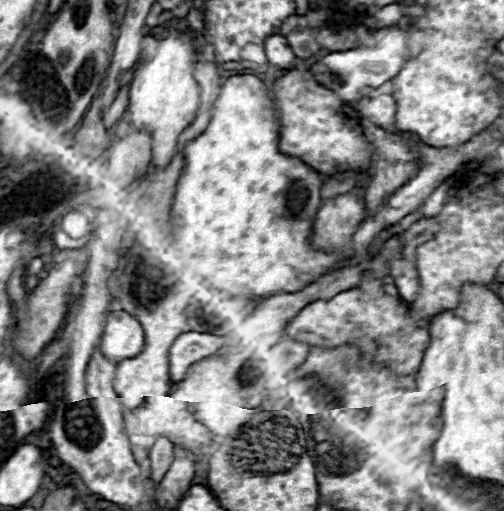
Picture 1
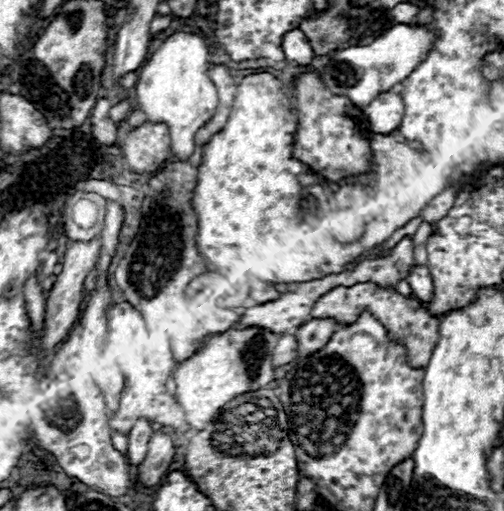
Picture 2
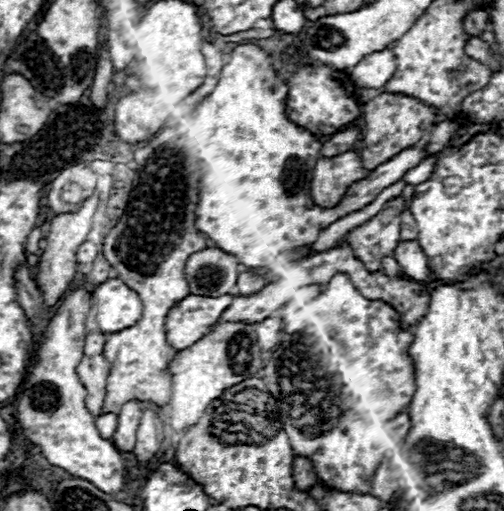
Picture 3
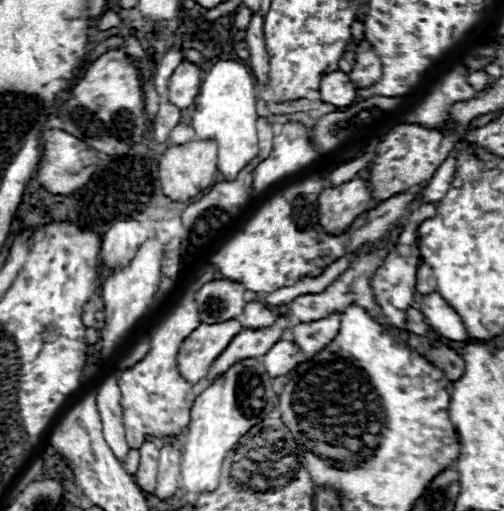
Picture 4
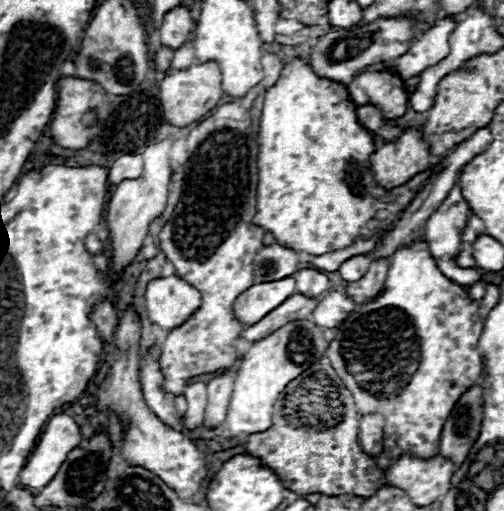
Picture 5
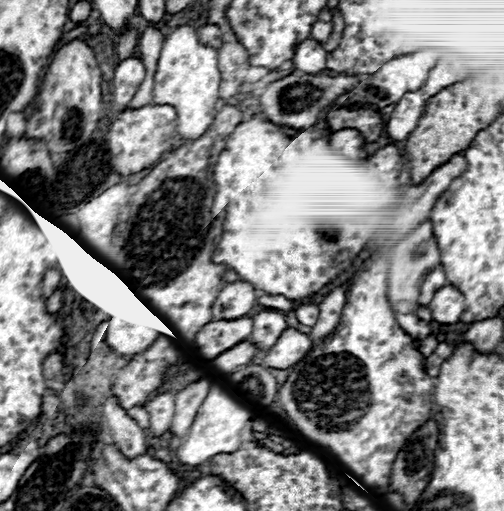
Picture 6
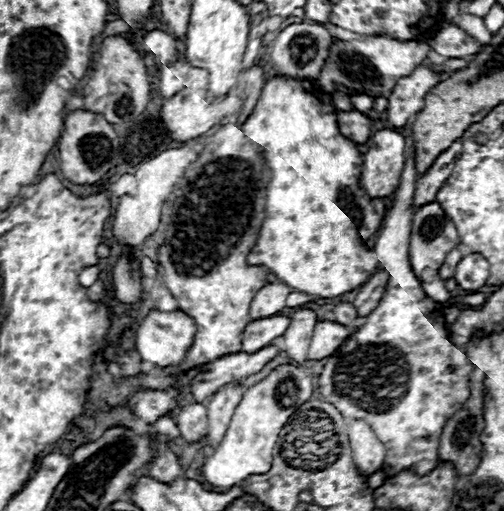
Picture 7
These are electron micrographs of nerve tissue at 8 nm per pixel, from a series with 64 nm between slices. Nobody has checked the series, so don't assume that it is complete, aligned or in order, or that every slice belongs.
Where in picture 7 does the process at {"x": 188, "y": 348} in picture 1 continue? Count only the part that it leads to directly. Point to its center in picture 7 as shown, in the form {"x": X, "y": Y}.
{"x": 257, "y": 334}

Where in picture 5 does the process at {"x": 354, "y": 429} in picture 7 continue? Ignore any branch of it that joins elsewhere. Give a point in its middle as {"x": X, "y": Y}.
{"x": 371, "y": 426}

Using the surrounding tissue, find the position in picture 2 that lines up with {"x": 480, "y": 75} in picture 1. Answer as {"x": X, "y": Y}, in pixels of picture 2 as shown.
{"x": 486, "y": 81}

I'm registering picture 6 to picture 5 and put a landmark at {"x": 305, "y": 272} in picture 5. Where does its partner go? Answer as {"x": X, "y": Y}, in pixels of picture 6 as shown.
{"x": 262, "y": 311}

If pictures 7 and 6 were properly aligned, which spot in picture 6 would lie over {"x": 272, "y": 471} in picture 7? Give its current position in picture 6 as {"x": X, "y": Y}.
{"x": 245, "y": 451}

